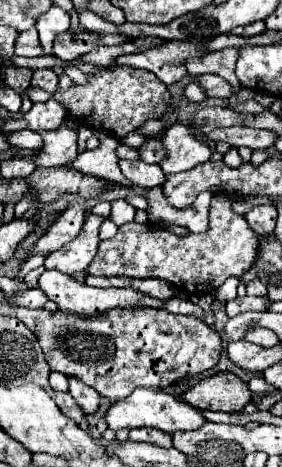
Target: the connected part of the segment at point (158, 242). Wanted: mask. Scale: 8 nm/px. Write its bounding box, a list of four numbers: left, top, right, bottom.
[97,194,259,294]

